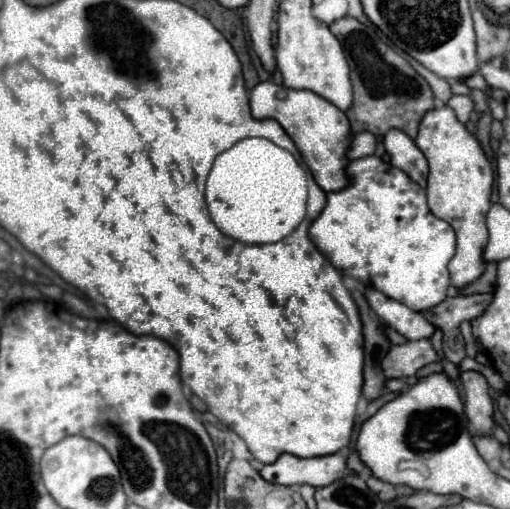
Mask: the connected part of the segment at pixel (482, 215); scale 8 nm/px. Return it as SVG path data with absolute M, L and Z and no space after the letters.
M444 105L442 109L432 109L424 115L416 145L426 155L430 165L426 187L428 207L434 217L448 221L458 237L456 255L448 263L448 271L452 277L452 285L456 289L462 289L474 283L486 269L486 261L482 255L488 243L486 213L490 209L494 171L484 155L484 149L480 147L480 141L458 121L456 113L448 105Z

